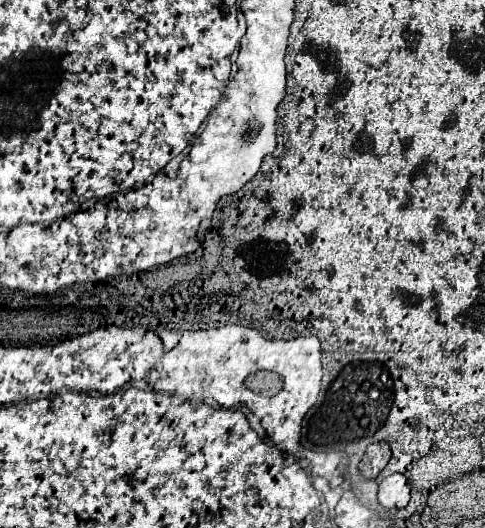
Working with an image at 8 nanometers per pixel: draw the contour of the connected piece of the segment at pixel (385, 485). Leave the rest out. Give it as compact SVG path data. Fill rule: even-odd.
M391 474L379 484L379 502L389 508L405 508L409 502L409 484L403 474Z

